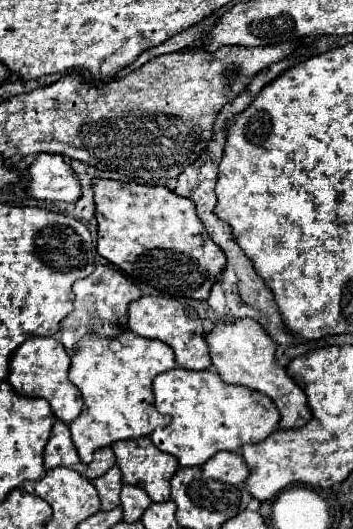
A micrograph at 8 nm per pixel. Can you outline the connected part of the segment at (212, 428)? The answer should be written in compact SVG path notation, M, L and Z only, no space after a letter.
M173 368L155 378L153 392L155 392L155 408L161 416L167 418L167 424L159 426L163 430L153 432L151 440L159 450L175 456L181 466L203 466L217 452L223 452L223 450L237 452L237 450L241 450L243 444L261 442L271 432L277 430L277 422L281 420L281 414L271 398L267 398L265 394L251 390L251 388L225 384L215 370L195 372L195 370Z

